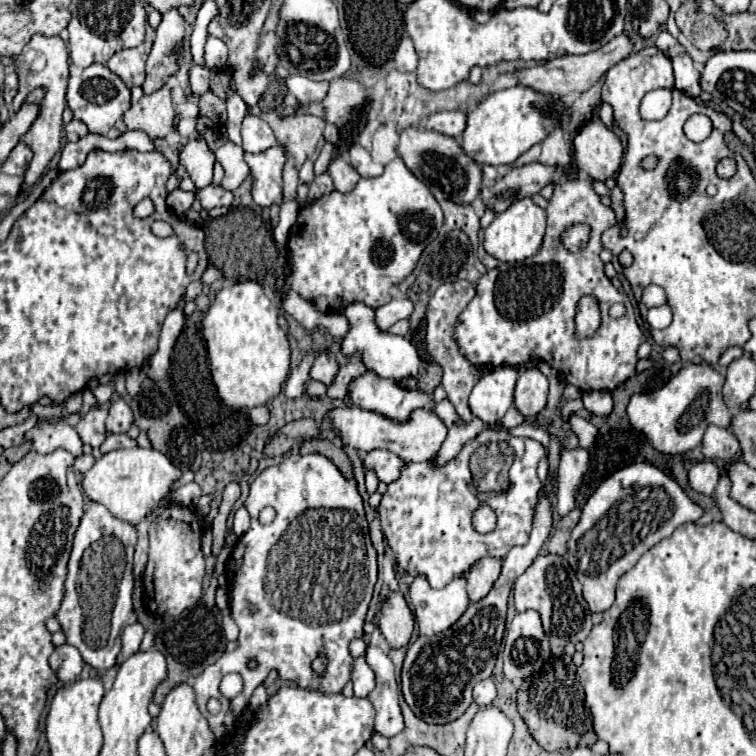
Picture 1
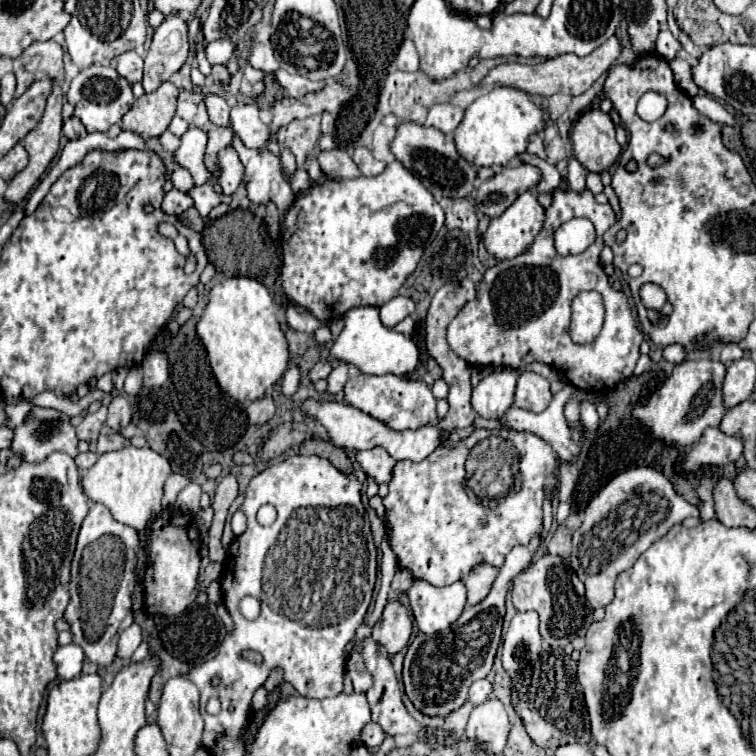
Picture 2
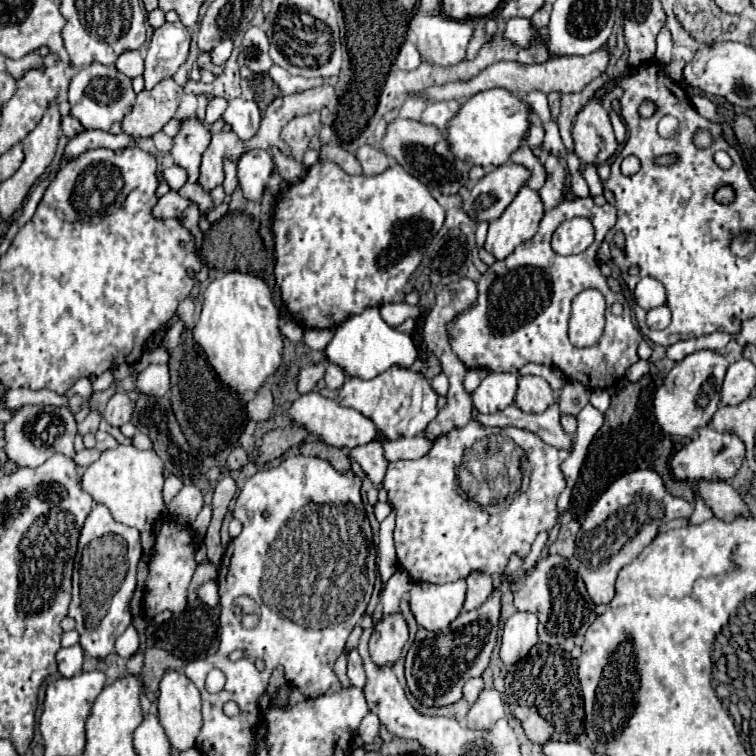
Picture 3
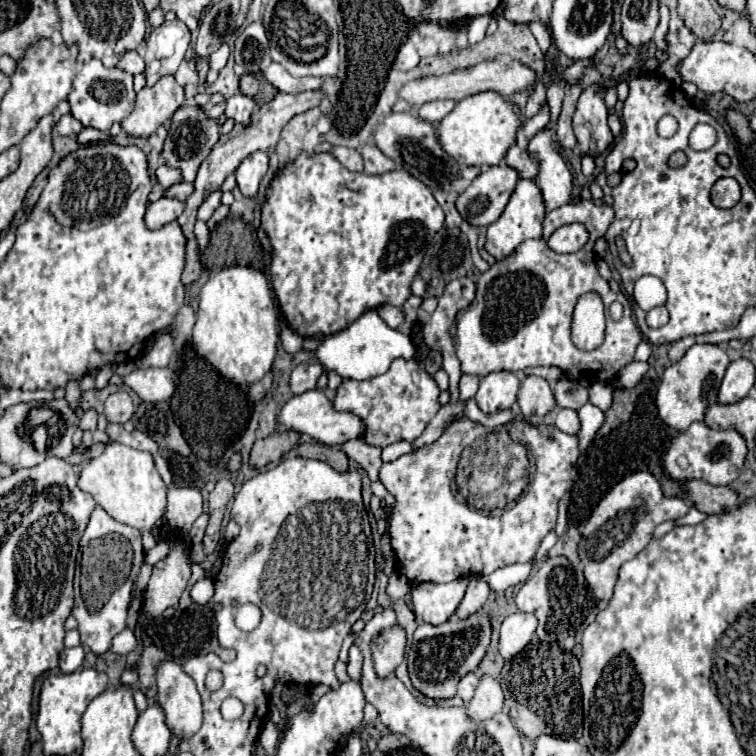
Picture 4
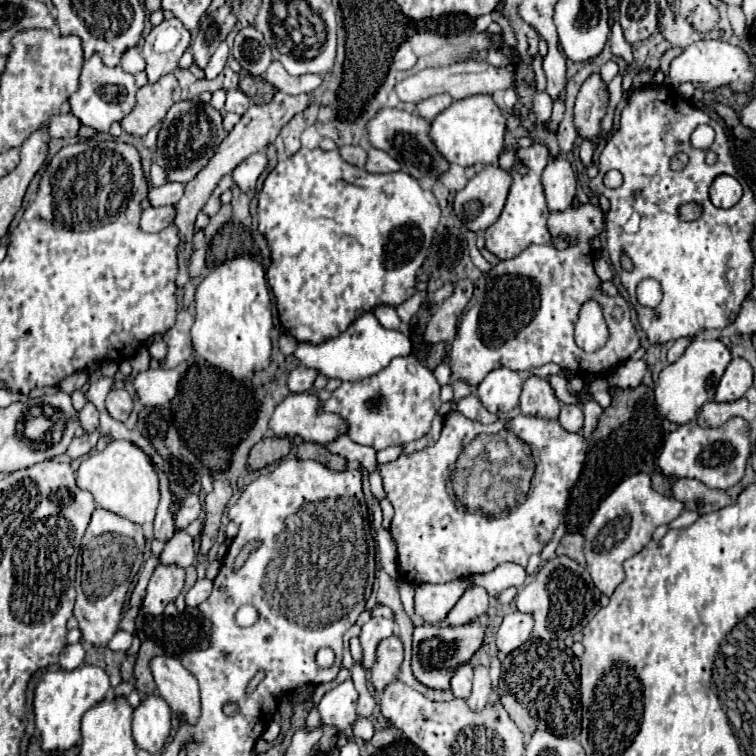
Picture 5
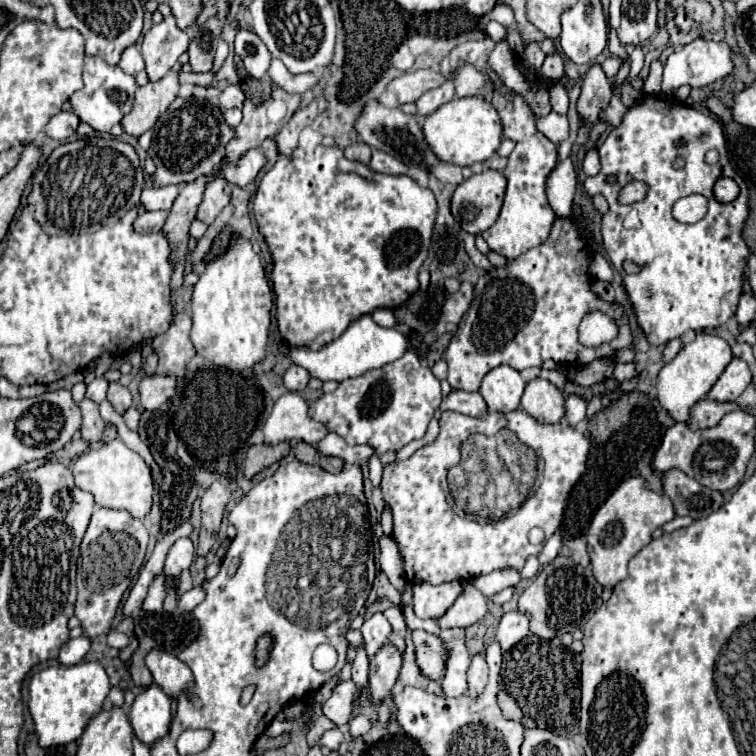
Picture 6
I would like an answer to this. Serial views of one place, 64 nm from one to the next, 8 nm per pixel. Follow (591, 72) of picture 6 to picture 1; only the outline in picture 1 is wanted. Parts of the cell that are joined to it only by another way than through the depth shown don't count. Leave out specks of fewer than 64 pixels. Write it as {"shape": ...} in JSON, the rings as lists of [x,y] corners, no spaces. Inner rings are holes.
{"shape":[[[594,114],[574,136],[574,162],[594,180],[608,180],[622,164],[618,136]]]}

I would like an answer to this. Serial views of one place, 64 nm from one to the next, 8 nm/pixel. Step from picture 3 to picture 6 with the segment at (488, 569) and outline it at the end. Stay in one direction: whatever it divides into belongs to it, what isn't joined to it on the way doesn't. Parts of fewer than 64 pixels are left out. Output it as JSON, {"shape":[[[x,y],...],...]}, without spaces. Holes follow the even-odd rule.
{"shape":[[[514,410],[506,416],[486,412],[482,418],[464,416],[460,412],[442,412],[438,438],[432,444],[418,448],[408,460],[386,466],[380,484],[384,502],[390,504],[394,514],[392,538],[400,548],[406,580],[410,584],[444,584],[452,580],[470,580],[502,568],[522,570],[526,558],[530,554],[538,556],[544,548],[544,542],[530,544],[530,530],[542,528],[544,540],[548,540],[558,530],[566,498],[574,488],[576,480],[586,470],[588,452],[590,440],[566,422],[540,424],[522,410]],[[505,426],[518,434],[520,442],[534,448],[538,458],[544,462],[538,488],[534,488],[532,496],[514,514],[508,514],[496,522],[476,516],[458,516],[446,504],[446,492],[442,490],[442,482],[446,480],[448,468],[460,462],[460,444],[476,432],[488,432],[490,436]]]}

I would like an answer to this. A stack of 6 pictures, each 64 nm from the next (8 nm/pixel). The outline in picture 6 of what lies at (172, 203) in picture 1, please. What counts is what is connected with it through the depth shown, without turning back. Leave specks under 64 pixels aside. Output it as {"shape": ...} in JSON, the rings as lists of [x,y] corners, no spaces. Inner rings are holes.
{"shape":[[[158,210],[158,212],[144,212],[142,216],[136,218],[134,222],[134,232],[138,234],[152,234],[152,232],[160,232],[164,226],[168,212],[166,210]]]}

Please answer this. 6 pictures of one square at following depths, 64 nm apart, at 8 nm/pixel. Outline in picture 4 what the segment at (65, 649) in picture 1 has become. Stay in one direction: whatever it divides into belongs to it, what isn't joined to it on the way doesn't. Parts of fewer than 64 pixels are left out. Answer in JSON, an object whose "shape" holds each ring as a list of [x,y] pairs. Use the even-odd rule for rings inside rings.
{"shape":[[[74,646],[74,648],[66,648],[62,654],[60,654],[60,670],[62,672],[74,672],[82,666],[82,660],[84,660],[84,650],[82,646]]]}

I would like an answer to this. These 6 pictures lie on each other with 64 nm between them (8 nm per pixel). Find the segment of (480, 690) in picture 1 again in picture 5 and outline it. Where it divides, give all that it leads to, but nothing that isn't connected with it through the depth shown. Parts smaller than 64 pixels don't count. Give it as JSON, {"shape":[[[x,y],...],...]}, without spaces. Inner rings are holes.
{"shape":[[[462,664],[452,674],[450,690],[452,690],[452,694],[456,698],[464,698],[466,700],[470,696],[470,688],[472,688],[472,666],[470,664]]]}

